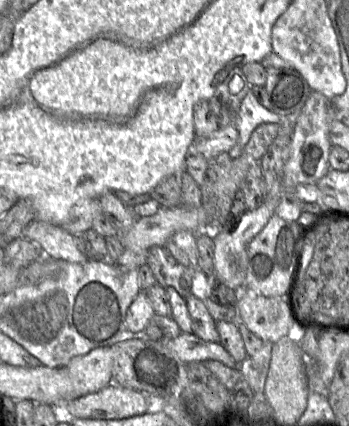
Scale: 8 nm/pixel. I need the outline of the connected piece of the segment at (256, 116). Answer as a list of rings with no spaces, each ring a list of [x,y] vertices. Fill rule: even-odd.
[[[250,90],[242,100],[237,117],[240,118],[240,123],[237,124],[237,131],[239,133],[239,137],[238,137],[237,143],[227,152],[232,159],[240,157],[243,147],[250,139],[253,131],[259,125],[262,125],[265,123],[279,123],[281,120],[281,116],[279,116],[273,111],[267,110],[265,107],[263,107],[259,103],[259,101],[254,96],[252,90]]]

